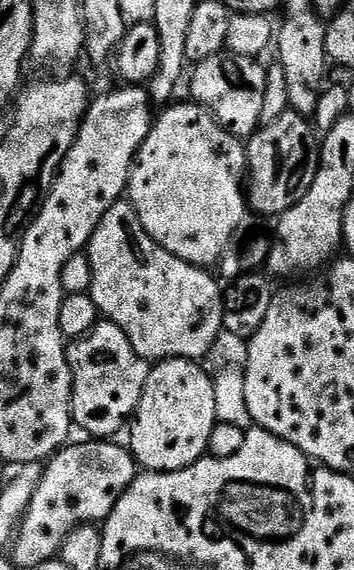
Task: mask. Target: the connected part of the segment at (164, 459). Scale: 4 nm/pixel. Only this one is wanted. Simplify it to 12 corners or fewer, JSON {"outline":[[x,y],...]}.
{"outline":[[156,362],[127,425],[142,470],[206,456],[217,426],[213,377]]}

